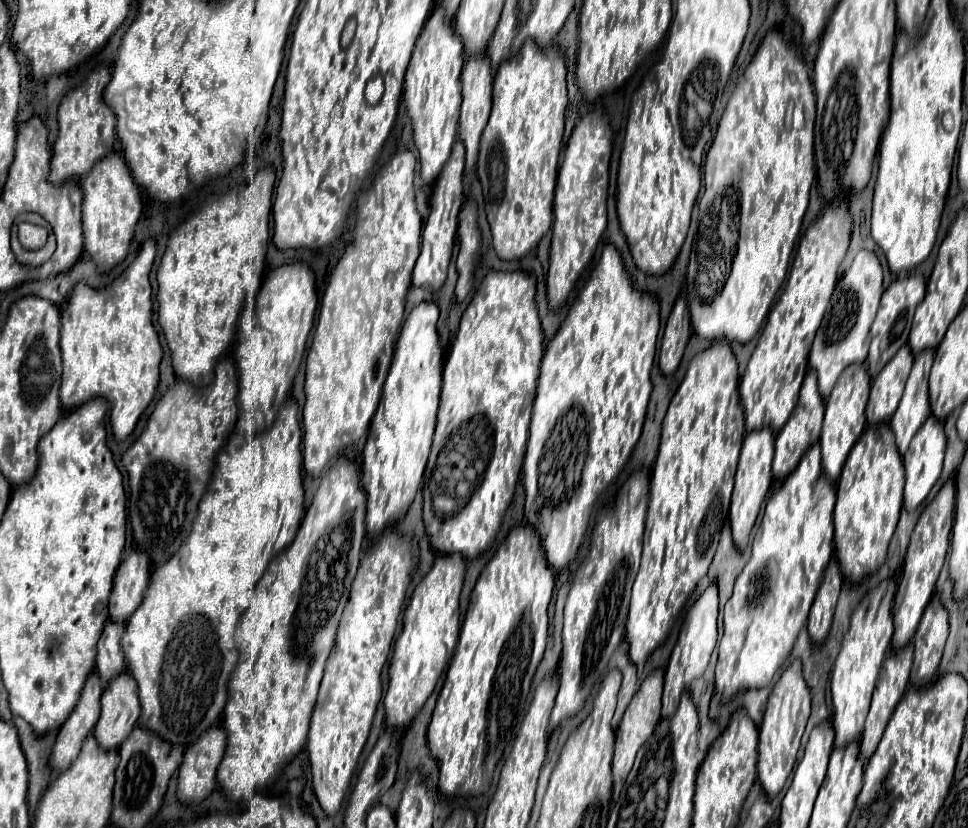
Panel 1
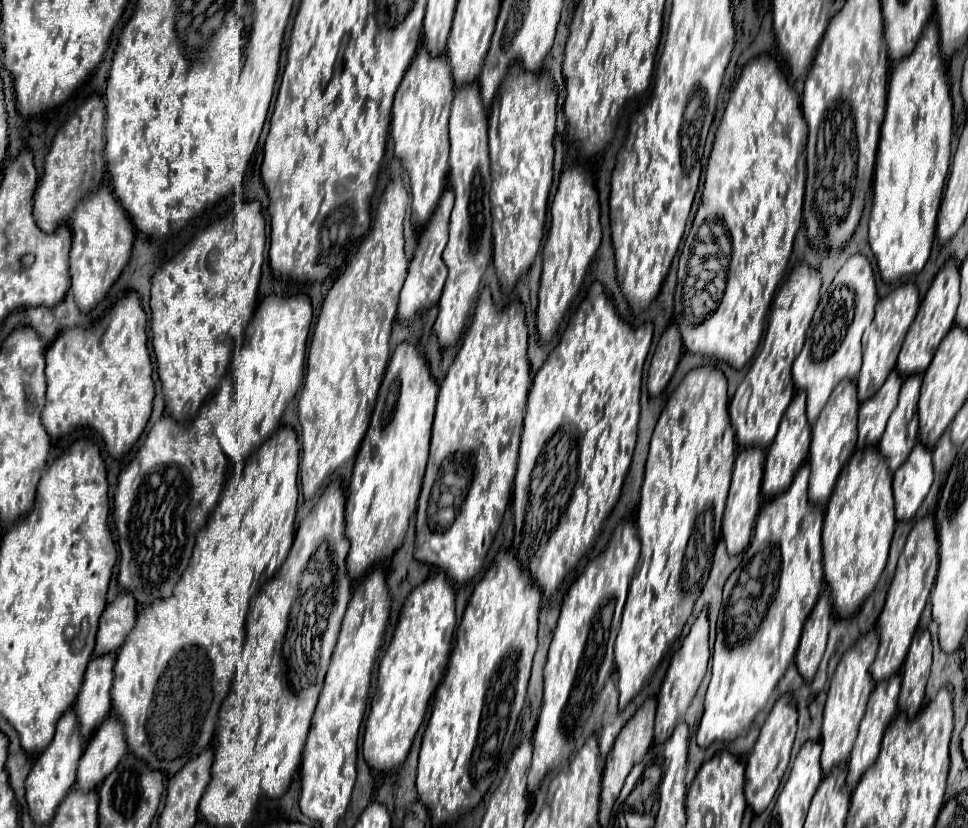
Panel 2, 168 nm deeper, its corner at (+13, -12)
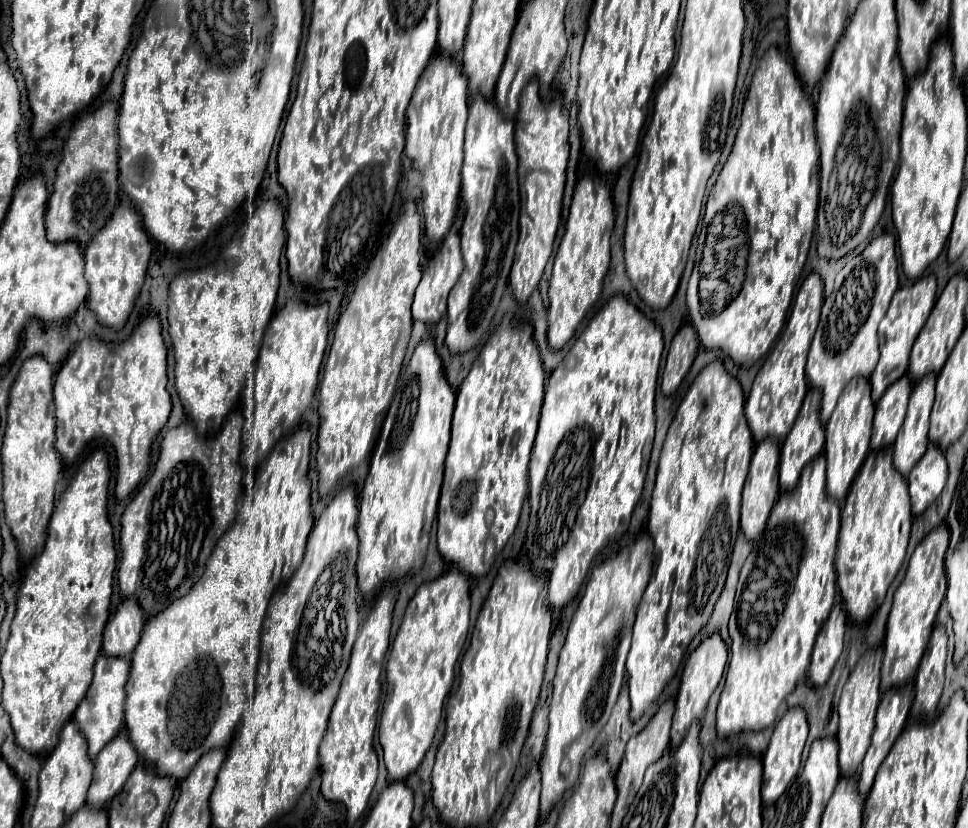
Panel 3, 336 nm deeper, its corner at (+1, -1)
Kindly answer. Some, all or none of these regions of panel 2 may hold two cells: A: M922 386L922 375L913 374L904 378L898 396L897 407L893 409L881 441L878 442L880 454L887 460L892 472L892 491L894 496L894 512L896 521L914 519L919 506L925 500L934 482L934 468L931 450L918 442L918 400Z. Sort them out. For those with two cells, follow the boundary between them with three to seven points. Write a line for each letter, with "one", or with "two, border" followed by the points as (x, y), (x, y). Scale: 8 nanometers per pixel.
A: two, border (917, 440), (906, 458), (894, 470), (894, 473)

